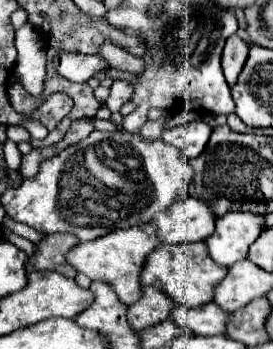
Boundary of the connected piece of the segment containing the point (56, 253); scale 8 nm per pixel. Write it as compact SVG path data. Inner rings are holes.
M52 233L38 243L36 255L28 259L28 271L56 271L66 277L76 277L76 269L66 261L66 253L76 247L80 239L72 233Z

